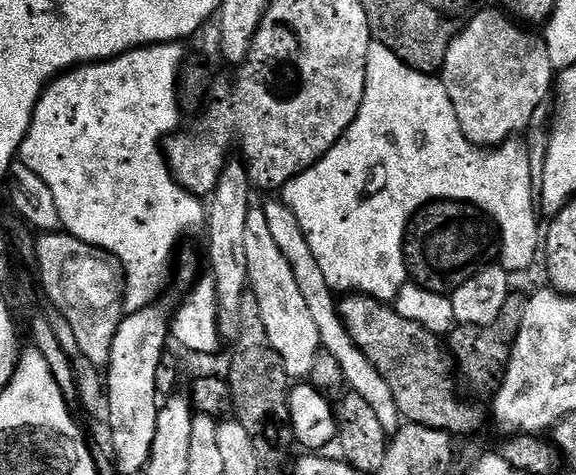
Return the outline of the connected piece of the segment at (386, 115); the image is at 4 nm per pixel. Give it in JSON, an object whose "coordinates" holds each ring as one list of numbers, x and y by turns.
{"coordinates":[[377,42,371,43,368,50,368,66,366,67,366,89,364,98,360,102,360,110,352,122,352,126,346,131,346,135,340,137,336,146,324,154,308,170,304,170,300,175,294,176,284,187,280,189,280,199,296,214,296,220,300,222,300,228,304,230,304,238,308,238,308,246,312,246,312,254,320,262,320,270,324,278,328,278,328,286,333,288,338,294,361,294,370,296,373,300,383,302,393,302,400,294,400,290,408,283,408,273,406,271,406,230,410,227,410,219,425,206,433,204,436,200,460,200,481,208,491,221,496,225,501,239,504,241,504,256,506,261,504,267,507,272,517,274,526,272,534,264,534,259,540,256,540,228,538,232,539,213,536,211,536,194,532,190,532,166,530,165,530,152,526,149,525,143,521,139,511,138,504,144,499,144,493,150,483,150,460,130,460,118,456,118,456,110,452,106,452,98,448,98,448,90,443,86,441,79,437,75,417,72,415,68,410,68,388,46]]}

